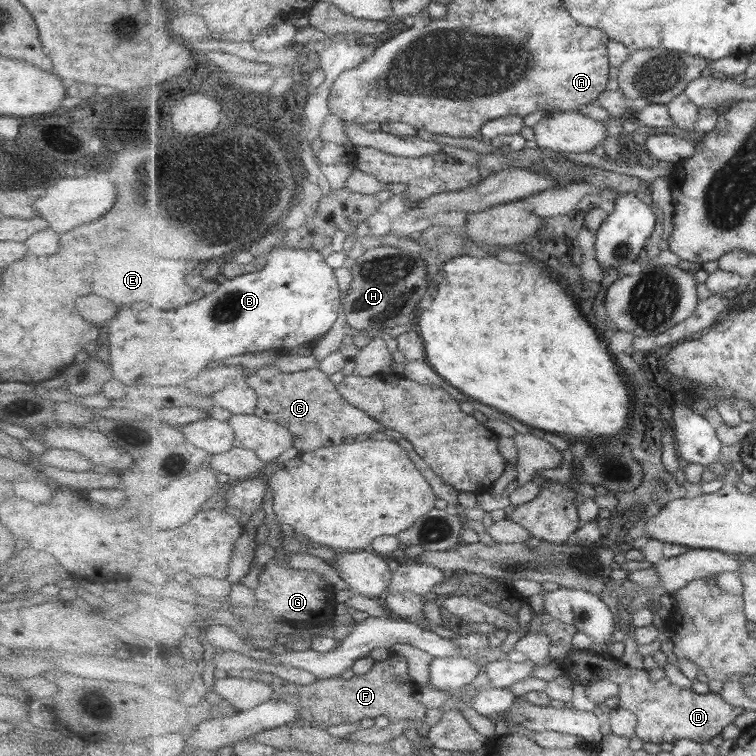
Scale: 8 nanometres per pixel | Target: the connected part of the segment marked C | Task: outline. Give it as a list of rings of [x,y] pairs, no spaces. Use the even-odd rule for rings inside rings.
[[[261,367],[246,377],[248,385],[257,392],[258,408],[255,415],[288,428],[294,438],[294,447],[301,453],[339,446],[345,438],[373,434],[385,429],[380,421],[345,400],[336,384],[327,377],[328,374],[320,368],[283,372],[277,368]]]

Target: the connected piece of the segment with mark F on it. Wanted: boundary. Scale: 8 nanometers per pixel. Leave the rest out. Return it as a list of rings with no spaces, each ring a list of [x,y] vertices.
[[[391,656],[384,661],[377,661],[370,671],[363,675],[354,675],[348,680],[341,677],[318,679],[308,685],[297,684],[271,672],[256,671],[255,678],[270,684],[273,689],[272,700],[283,700],[294,704],[302,722],[323,722],[328,726],[359,722],[363,718],[385,716],[389,722],[426,720],[428,710],[415,699],[417,684],[411,680],[408,658]]]

